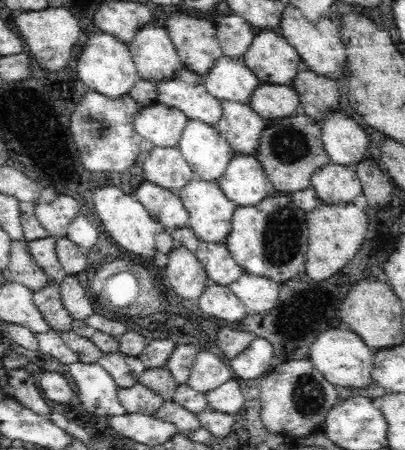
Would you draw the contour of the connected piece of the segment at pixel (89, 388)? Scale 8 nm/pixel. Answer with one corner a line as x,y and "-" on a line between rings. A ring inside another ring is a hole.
98,363
67,365
65,372
77,384
79,401
97,416
123,416
126,410
117,398
118,386

